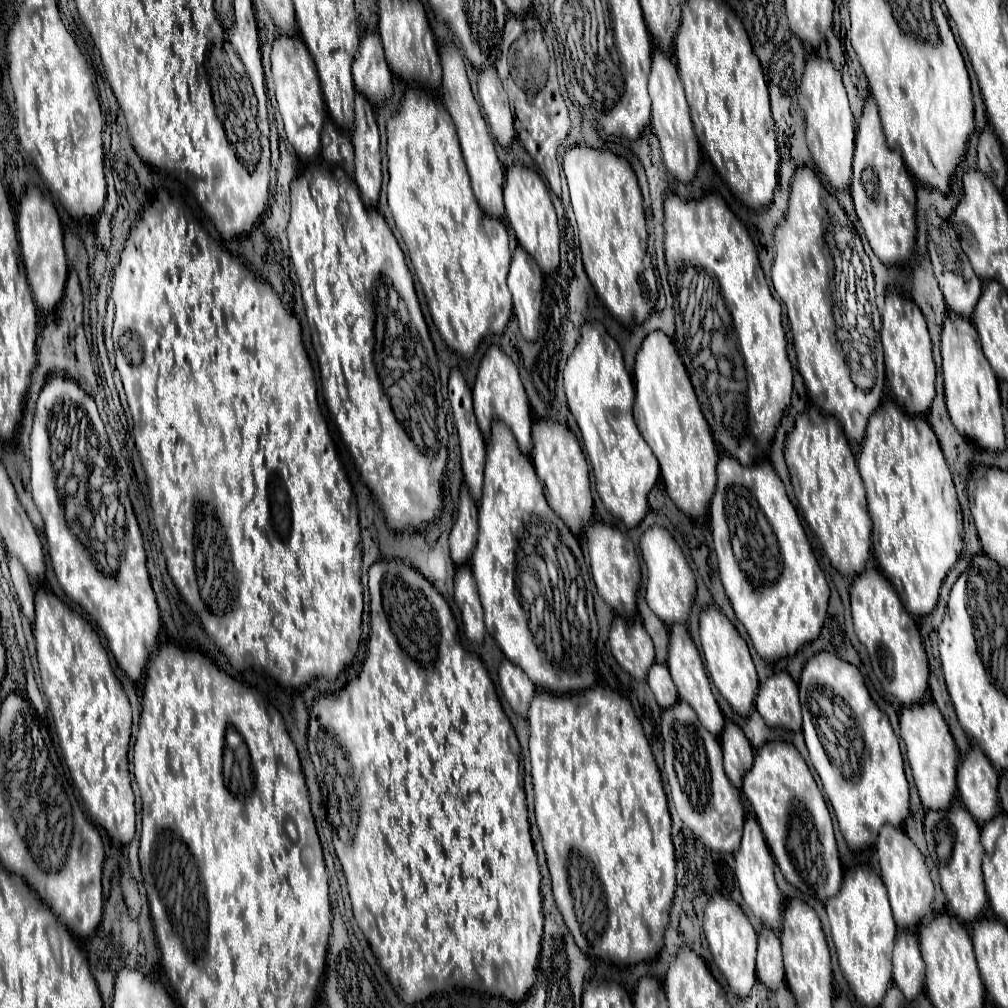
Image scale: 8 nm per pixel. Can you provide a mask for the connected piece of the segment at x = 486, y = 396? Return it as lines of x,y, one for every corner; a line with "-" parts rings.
499,345
489,347
485,357
481,359
481,365
477,371
477,381
473,385
473,407
475,407
477,421
479,421
479,429
483,431
485,437
491,431
491,421
501,419
513,431
515,439
519,441
521,451
523,453
531,451
533,417
531,417
529,403
527,403
527,395
525,395
525,389
523,389
523,383
521,383
521,377
519,377
515,363
511,361
511,357
507,353
503,353
503,349

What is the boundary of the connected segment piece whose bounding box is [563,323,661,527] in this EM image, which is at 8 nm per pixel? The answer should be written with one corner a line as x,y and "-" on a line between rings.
585,323
581,327
581,337
575,347
575,351
567,359
565,367
565,393
567,393
567,403
569,409
581,429
583,435
583,445
587,459
593,465
593,475
595,475
595,487
597,493
605,505
605,509
621,519
627,527
637,527
645,513
647,513
647,495
653,489
653,485
659,481
659,461
649,449
649,445
643,441
635,421
633,421
633,401
635,401
635,387
633,381
625,369
623,355
619,345
605,333
605,327
601,323

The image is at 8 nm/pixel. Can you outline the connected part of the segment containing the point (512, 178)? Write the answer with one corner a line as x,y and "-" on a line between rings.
515,163
505,171
503,183
503,197
505,197
505,215
511,223
517,241
525,251
539,263
543,273
553,273
559,265
559,225
555,207
551,203
549,191
535,169
527,169
523,163

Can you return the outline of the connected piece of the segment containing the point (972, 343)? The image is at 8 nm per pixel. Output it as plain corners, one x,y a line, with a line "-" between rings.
947,313
941,335
941,357
943,357
943,379
945,379
945,401
947,411
957,431
973,441
981,449
1003,451
1005,449
1005,427
1001,411
1001,395
997,377
991,371
981,347
975,327
969,319

